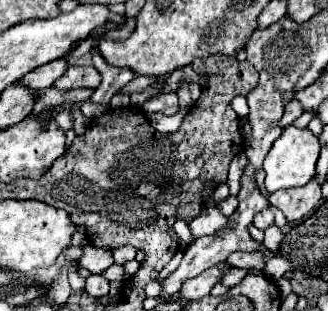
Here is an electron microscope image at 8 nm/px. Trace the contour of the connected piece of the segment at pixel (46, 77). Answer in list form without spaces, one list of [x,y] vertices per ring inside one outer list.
[[[73,47],[63,59],[57,59],[57,61],[53,61],[49,65],[43,65],[43,67],[33,69],[33,73],[27,73],[25,77],[21,77],[19,83],[25,83],[27,89],[47,89],[47,87],[51,87],[55,83],[55,79],[65,73],[65,69],[67,69],[67,58],[76,47]]]

